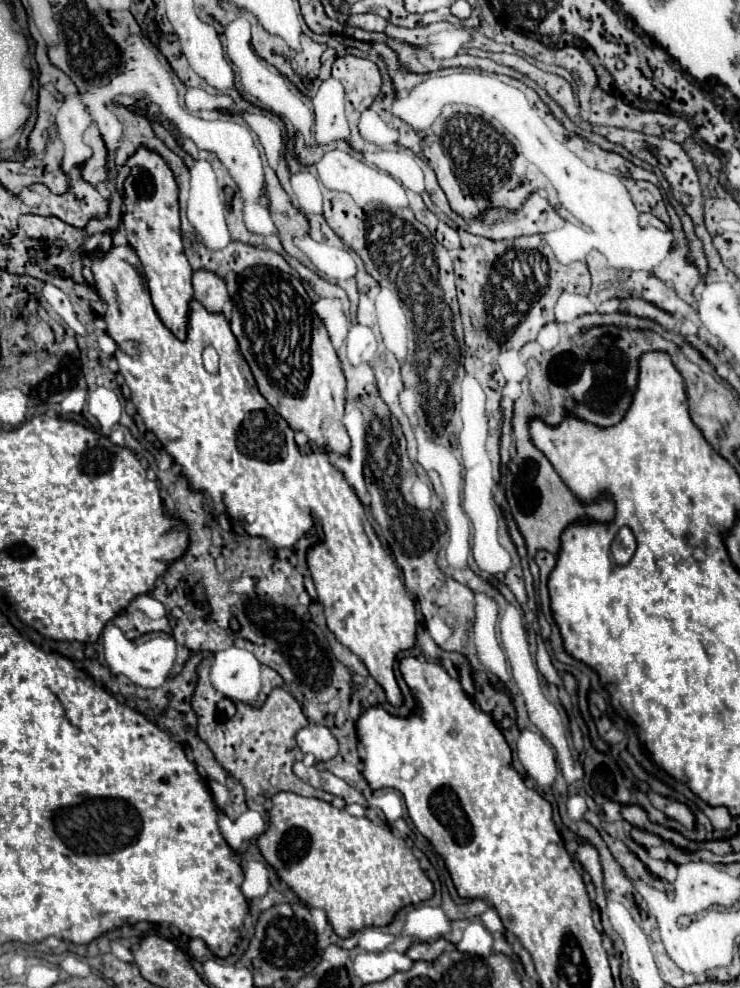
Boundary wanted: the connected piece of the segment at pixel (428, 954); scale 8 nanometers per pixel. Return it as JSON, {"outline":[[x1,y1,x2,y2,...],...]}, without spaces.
{"outline":[[439,938,435,942,415,942,411,944,411,948,407,950,407,956,411,960,425,960,425,962,433,962,437,956,441,956,445,950,449,950,451,944,445,938]]}

